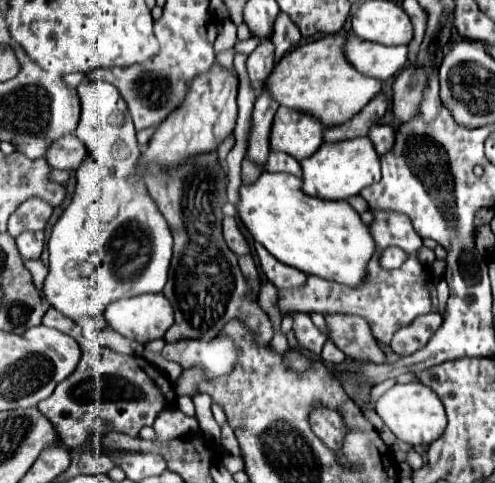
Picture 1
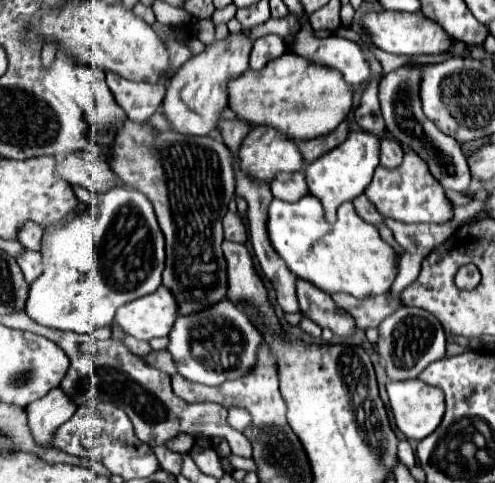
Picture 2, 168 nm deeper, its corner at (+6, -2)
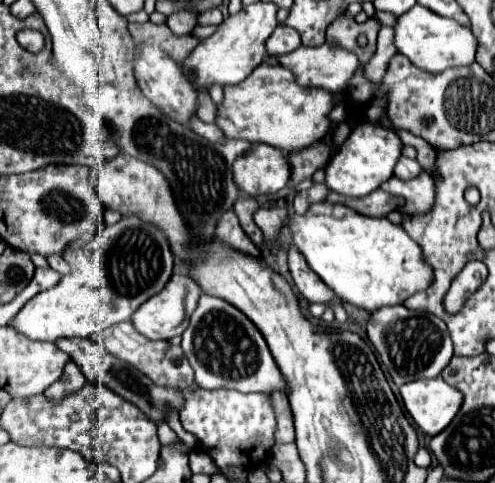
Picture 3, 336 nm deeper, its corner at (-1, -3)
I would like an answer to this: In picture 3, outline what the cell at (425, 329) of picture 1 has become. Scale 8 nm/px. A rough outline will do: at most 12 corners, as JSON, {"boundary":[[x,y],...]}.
{"boundary":[[404,305],[374,311],[368,339],[398,387],[454,355],[444,321]]}

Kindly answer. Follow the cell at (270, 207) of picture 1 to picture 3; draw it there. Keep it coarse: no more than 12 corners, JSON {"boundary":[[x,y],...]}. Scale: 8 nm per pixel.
{"boundary":[[342,203],[288,219],[340,301],[376,311],[432,283],[400,225]]}

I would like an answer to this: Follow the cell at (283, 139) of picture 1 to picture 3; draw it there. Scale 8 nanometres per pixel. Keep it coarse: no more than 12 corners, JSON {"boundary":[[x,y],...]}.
{"boundary":[[254,143],[234,161],[234,181],[250,197],[284,189],[288,155]]}

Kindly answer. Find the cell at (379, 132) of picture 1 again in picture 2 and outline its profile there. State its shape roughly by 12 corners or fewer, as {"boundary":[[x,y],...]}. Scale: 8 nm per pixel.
{"boundary":[[381,138],[381,166],[399,168],[403,148]]}

